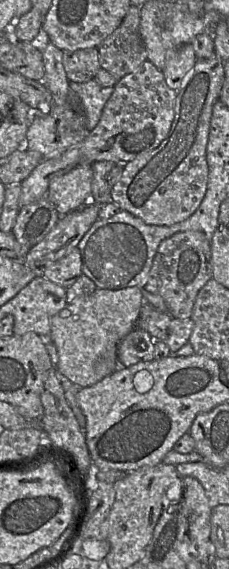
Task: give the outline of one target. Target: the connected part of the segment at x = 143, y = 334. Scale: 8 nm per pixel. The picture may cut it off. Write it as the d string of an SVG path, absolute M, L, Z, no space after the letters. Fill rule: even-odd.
M135 327L118 346L120 367L155 359L153 337L141 328Z

